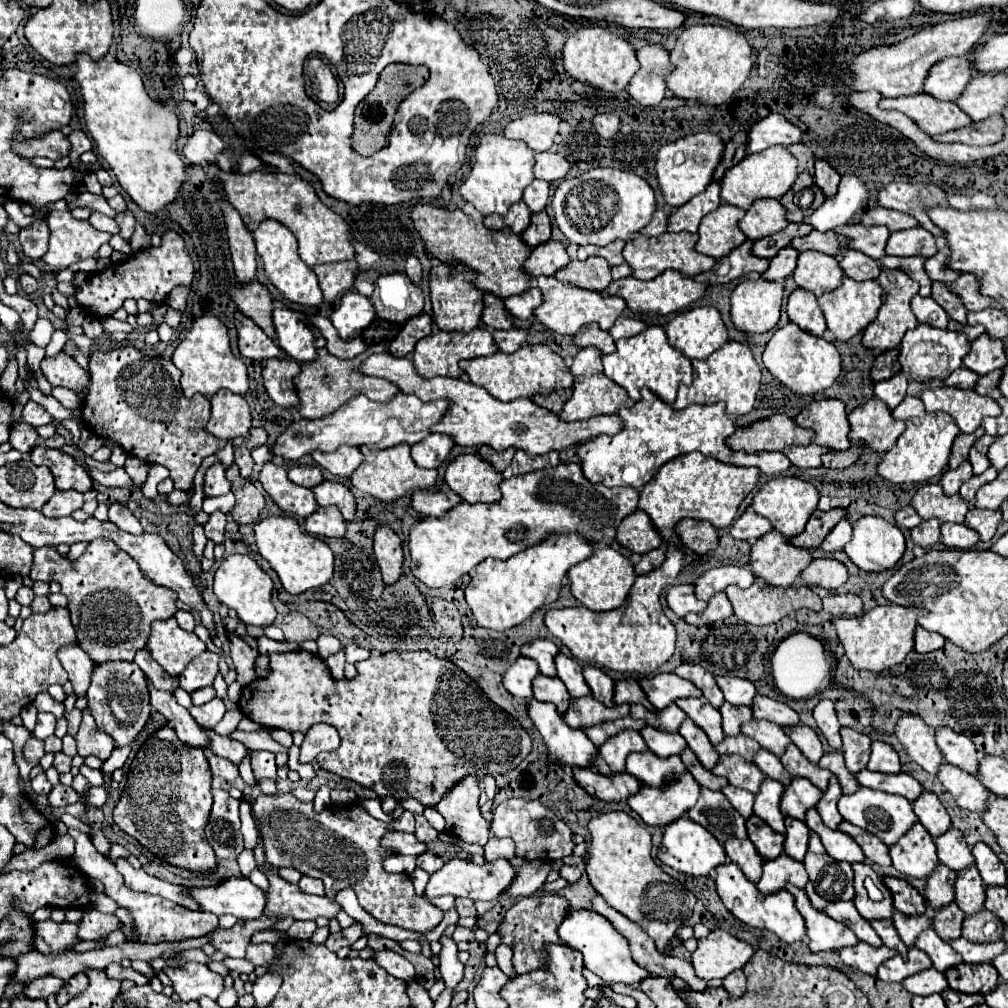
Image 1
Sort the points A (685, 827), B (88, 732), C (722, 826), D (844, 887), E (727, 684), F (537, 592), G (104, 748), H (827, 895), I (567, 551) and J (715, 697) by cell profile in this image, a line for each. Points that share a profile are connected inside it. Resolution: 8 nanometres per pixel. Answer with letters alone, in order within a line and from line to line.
A
B G
C
D H
E
F I
J

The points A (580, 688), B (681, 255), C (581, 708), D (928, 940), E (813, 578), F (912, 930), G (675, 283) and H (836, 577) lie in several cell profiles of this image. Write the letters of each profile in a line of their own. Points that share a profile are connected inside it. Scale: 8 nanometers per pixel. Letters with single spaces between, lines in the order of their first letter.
A
B
C
D
E H
F
G

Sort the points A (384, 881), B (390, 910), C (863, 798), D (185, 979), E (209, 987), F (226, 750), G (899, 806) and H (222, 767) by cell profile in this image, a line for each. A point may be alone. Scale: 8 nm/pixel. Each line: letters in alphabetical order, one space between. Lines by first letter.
A B
C G
D E
F
H

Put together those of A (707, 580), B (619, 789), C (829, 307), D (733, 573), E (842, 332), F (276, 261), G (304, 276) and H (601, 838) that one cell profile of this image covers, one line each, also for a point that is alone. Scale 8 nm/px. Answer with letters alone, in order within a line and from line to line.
A D
B
C E
F G
H

